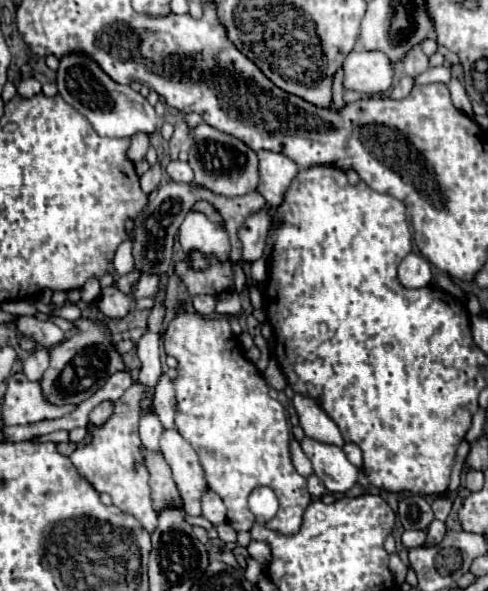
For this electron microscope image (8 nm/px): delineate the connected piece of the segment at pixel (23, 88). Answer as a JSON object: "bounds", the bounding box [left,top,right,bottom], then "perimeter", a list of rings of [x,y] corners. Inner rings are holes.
{"bounds":[17,77,41,99],"perimeter":[[[33,77],[23,79],[23,81],[17,85],[17,93],[19,93],[21,97],[25,97],[25,99],[37,95],[39,91],[41,91],[41,83],[39,83],[37,79],[33,79]]]}

